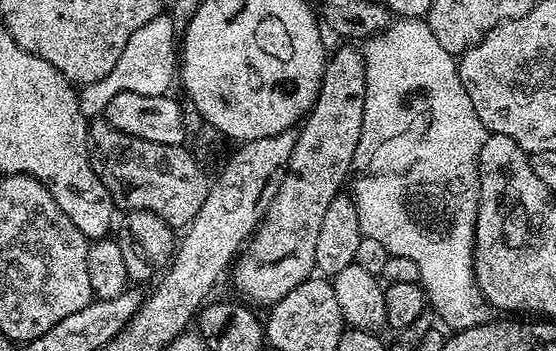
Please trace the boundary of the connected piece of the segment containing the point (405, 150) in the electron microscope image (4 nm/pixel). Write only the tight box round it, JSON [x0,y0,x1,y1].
[353,18,491,329]

